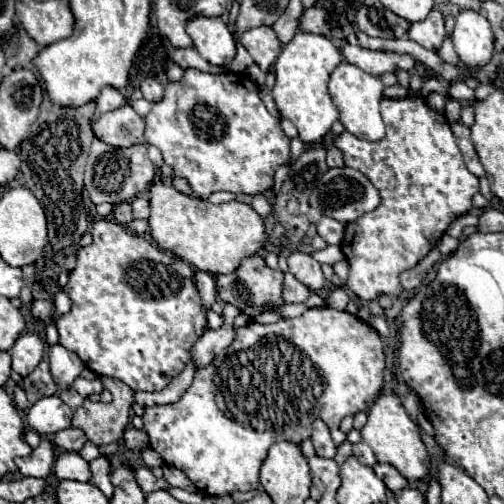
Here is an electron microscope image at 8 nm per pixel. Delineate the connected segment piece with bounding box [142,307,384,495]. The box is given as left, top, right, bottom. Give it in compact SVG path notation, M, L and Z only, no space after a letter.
M314 307L306 309L300 317L296 319L280 319L280 323L272 325L262 325L256 321L250 321L248 325L240 327L236 331L236 337L224 353L220 353L208 367L198 369L194 375L192 385L186 389L186 393L180 397L180 401L170 403L170 405L160 405L160 407L146 407L144 409L144 431L150 437L150 447L172 467L180 469L200 491L206 495L230 495L234 491L252 491L258 487L258 471L262 461L268 455L268 449L276 441L290 441L290 443L302 443L312 435L312 423L316 419L322 419L330 429L338 427L340 421L348 415L354 415L358 411L368 411L376 397L380 395L380 389L384 385L384 351L382 351L382 339L376 333L372 325L362 321L360 317L354 317L346 311L338 311L332 307Z

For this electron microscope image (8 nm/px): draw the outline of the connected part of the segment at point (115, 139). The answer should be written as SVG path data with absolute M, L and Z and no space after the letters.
M122 107L110 113L102 113L94 125L94 135L112 147L132 147L146 143L144 139L144 119L130 107Z

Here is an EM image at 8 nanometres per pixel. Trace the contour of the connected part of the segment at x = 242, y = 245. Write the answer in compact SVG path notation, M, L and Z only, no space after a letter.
M150 185L150 235L166 251L172 251L182 261L192 263L196 269L220 275L232 273L240 267L242 259L252 257L266 241L264 219L246 203L230 201L214 205L206 199L188 197L172 185Z

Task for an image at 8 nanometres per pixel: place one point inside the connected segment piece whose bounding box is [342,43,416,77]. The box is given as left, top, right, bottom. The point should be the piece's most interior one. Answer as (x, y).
(376, 62)

